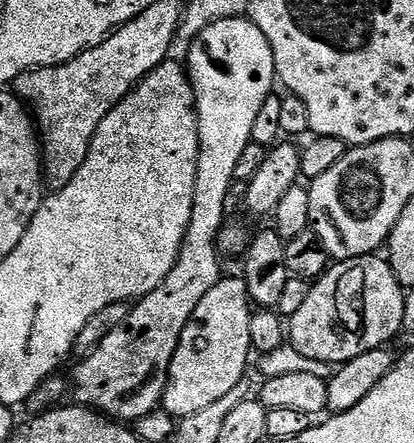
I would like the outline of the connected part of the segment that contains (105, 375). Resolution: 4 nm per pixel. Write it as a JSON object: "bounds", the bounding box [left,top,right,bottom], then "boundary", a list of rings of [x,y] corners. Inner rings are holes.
{"bounds":[71,16,277,423],"boundary":[[[246,16],[213,23],[213,27],[207,27],[190,42],[188,49],[191,50],[187,53],[185,68],[195,92],[195,114],[199,117],[199,162],[193,191],[193,211],[189,215],[189,227],[181,243],[179,258],[173,271],[165,275],[165,279],[152,293],[134,302],[125,323],[113,327],[113,331],[109,331],[109,335],[105,335],[105,339],[101,339],[101,343],[84,360],[87,362],[71,377],[71,389],[75,392],[74,400],[78,404],[120,423],[133,423],[160,408],[167,386],[167,372],[177,351],[181,331],[185,331],[193,311],[197,311],[197,303],[201,303],[201,299],[205,299],[205,295],[209,295],[209,291],[213,291],[213,287],[221,280],[219,233],[227,221],[227,196],[231,193],[231,185],[236,184],[237,162],[241,160],[245,147],[251,144],[253,122],[257,120],[265,99],[272,96],[274,89],[271,88],[277,85],[269,39],[265,39],[265,35],[261,35],[259,28]]]}

